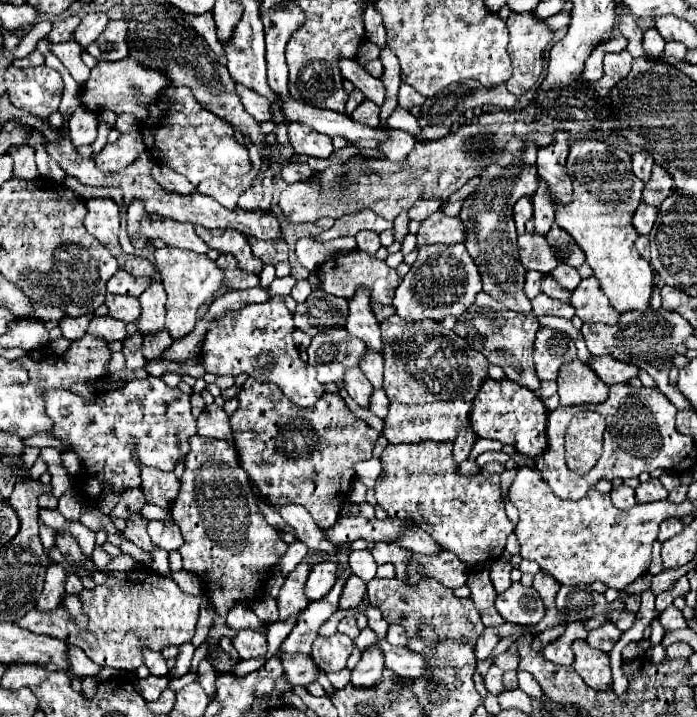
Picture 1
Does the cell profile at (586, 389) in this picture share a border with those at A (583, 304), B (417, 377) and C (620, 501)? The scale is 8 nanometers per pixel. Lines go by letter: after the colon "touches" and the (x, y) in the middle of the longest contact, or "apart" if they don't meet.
A: apart
B: apart
C: apart

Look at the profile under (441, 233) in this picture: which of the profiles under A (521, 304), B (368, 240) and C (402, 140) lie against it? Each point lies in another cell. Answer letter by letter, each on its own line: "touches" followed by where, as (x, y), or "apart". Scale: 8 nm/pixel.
A: touches (465, 227)
B: apart
C: apart

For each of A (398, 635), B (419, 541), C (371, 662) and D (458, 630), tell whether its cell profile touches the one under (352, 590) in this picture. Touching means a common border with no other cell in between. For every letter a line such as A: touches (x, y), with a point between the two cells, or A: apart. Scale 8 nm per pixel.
A: apart
B: apart
C: apart
D: touches (365, 592)

